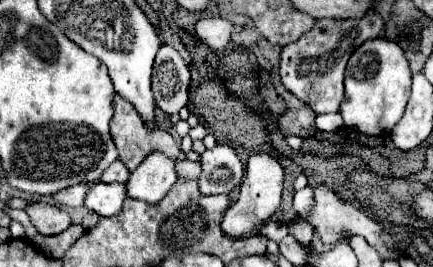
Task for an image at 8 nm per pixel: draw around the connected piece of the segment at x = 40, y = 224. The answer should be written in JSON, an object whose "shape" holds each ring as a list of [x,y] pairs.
{"shape":[[[32,202],[26,206],[26,212],[30,216],[30,222],[42,236],[54,236],[64,232],[72,222],[66,210],[60,210],[58,206],[50,206],[44,202]]]}

